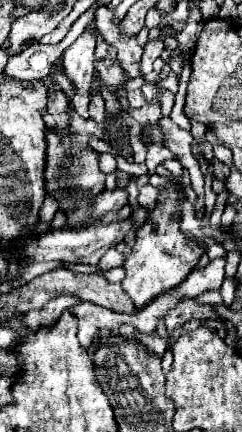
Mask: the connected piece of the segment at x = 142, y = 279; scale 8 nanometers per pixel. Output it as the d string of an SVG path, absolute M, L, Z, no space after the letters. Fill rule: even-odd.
M159 188L159 198L157 198L159 206L153 208L151 216L137 230L135 246L125 256L125 262L123 262L125 278L121 286L123 286L123 292L133 300L137 310L141 310L161 292L181 284L183 278L197 266L201 254L205 252L205 248L199 246L193 238L185 238L179 232L179 220L171 220L171 216L179 210L179 198L181 194L177 194L175 190Z

